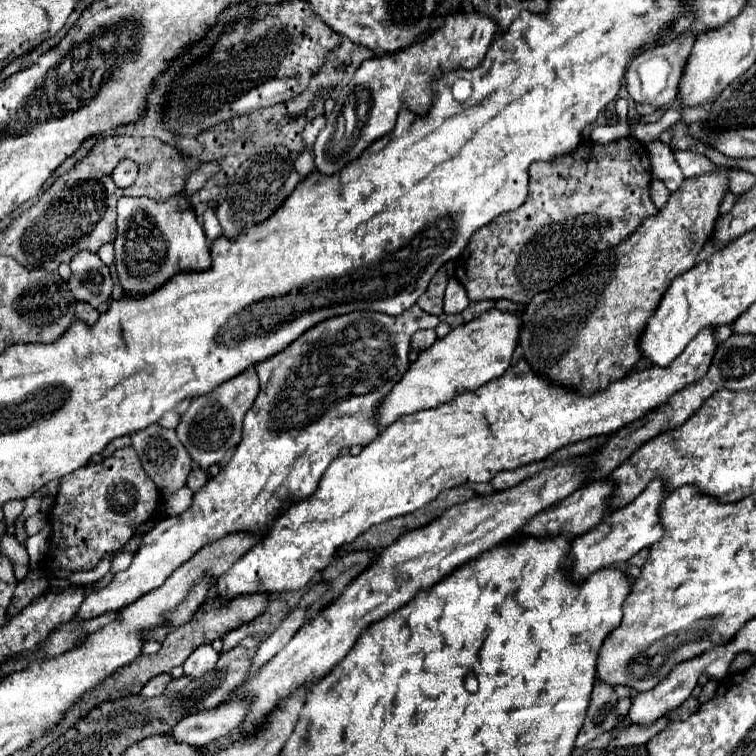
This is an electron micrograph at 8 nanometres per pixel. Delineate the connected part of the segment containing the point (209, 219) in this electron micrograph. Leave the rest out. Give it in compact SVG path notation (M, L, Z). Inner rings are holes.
M207 210L207 212L201 216L201 220L203 220L205 236L207 236L207 240L213 244L213 242L223 234L223 230L221 230L221 226L219 226L219 220L215 218L215 212L213 212L213 210Z

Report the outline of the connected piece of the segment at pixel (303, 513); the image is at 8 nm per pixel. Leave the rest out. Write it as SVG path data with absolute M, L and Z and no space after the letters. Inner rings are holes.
M713 330L699 332L693 342L683 350L683 354L671 362L669 368L653 366L643 372L635 372L631 376L625 376L625 380L611 382L605 390L595 392L587 398L581 398L573 390L547 384L527 366L525 360L521 360L517 366L507 368L503 376L493 378L475 392L463 392L451 402L445 402L437 408L401 416L387 430L383 430L379 438L367 444L357 456L337 456L323 472L317 492L303 502L293 502L287 512L283 512L273 522L267 538L257 542L243 558L239 558L235 566L227 570L227 574L217 578L215 596L223 600L233 600L241 594L285 594L291 590L301 590L313 580L315 574L329 566L331 558L343 544L351 544L359 534L367 532L375 524L409 514L429 504L439 496L441 490L455 488L467 482L489 482L501 470L515 470L519 466L525 466L527 462L537 462L539 458L545 458L547 454L553 454L555 450L569 446L571 442L601 434L613 434L619 428L643 418L649 410L665 404L675 392L701 380L711 366L713 352Z

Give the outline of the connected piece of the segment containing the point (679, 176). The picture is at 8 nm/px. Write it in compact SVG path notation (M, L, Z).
M655 140L655 142L647 144L647 152L649 152L649 158L651 158L653 176L661 178L663 184L669 188L669 192L679 190L679 186L683 184L685 176L683 176L681 168L677 166L677 162L673 160L671 146Z

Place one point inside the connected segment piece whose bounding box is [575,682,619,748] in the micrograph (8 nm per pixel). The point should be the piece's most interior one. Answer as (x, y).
(601, 716)

